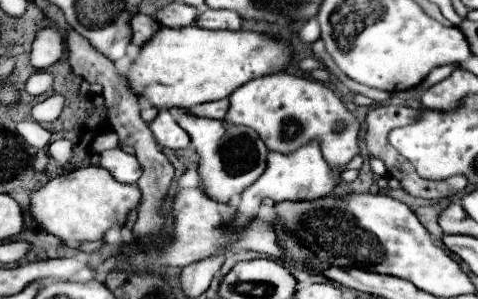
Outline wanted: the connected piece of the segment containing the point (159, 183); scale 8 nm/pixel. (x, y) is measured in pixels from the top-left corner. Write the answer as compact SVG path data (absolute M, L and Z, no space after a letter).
M68 31L68 59L70 65L74 69L74 73L78 73L80 77L84 77L84 81L92 81L92 83L100 83L104 87L102 97L104 97L104 105L108 109L108 121L114 127L120 145L130 145L136 151L136 159L142 167L142 177L138 179L138 187L142 191L142 203L138 209L138 221L134 225L134 233L136 235L146 235L146 233L156 233L162 229L164 225L164 217L160 213L160 207L164 203L164 197L168 193L170 181L174 177L174 167L172 163L166 159L166 155L158 149L148 125L140 119L140 103L138 97L130 91L126 79L116 71L114 63L104 57L102 53L98 53L82 35L78 35L76 31Z

